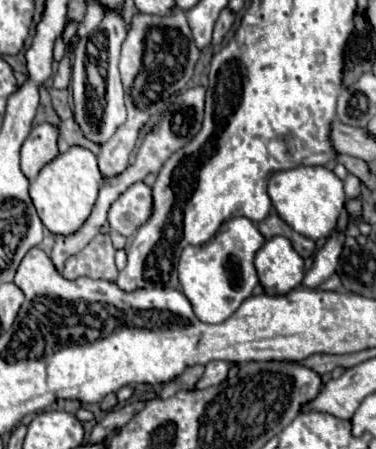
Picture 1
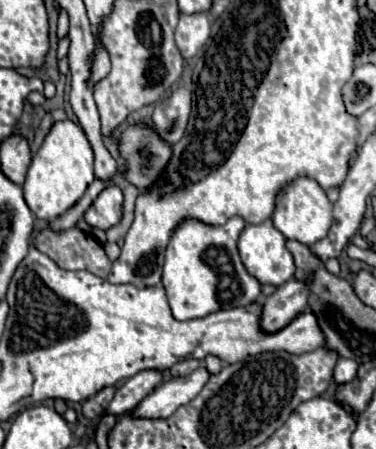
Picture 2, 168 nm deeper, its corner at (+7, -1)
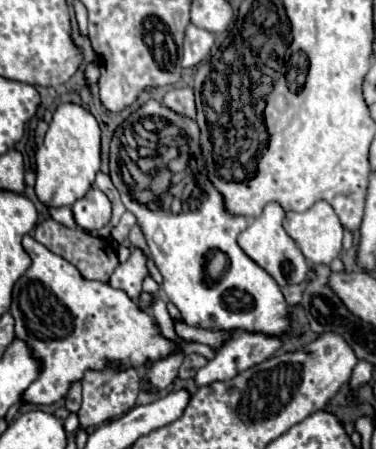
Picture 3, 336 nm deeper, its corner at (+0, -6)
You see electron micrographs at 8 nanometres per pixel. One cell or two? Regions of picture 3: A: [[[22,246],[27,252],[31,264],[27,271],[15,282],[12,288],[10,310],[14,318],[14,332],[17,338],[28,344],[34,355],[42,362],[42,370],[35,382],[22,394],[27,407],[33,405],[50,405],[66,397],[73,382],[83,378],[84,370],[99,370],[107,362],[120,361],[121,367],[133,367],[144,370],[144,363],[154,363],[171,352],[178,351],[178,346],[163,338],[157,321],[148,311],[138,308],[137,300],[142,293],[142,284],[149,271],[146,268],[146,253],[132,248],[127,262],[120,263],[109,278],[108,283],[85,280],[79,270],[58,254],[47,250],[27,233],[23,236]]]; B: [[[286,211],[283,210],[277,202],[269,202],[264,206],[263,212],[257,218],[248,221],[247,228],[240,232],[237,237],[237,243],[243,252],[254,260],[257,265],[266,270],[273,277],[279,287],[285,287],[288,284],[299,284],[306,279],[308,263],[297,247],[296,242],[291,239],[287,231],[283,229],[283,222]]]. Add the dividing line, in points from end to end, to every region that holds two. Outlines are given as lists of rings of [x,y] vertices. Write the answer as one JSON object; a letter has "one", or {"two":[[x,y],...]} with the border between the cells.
{"A":{"two":[[107,283],[117,289],[121,289],[136,302]]},"B":"one"}

